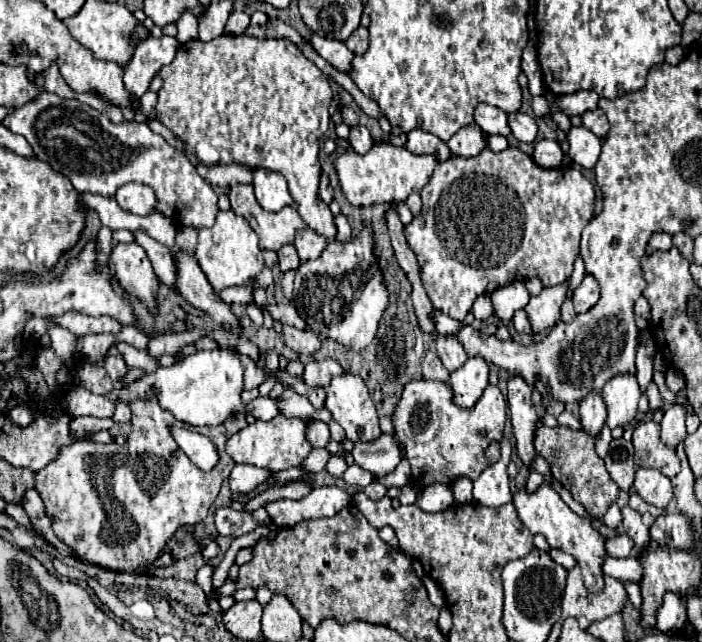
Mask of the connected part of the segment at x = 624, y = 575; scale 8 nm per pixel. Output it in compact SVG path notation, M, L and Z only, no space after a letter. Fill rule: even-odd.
M607 557L607 559L603 559L603 573L611 575L615 579L621 579L621 581L639 581L641 565L635 557L627 557L627 559Z

